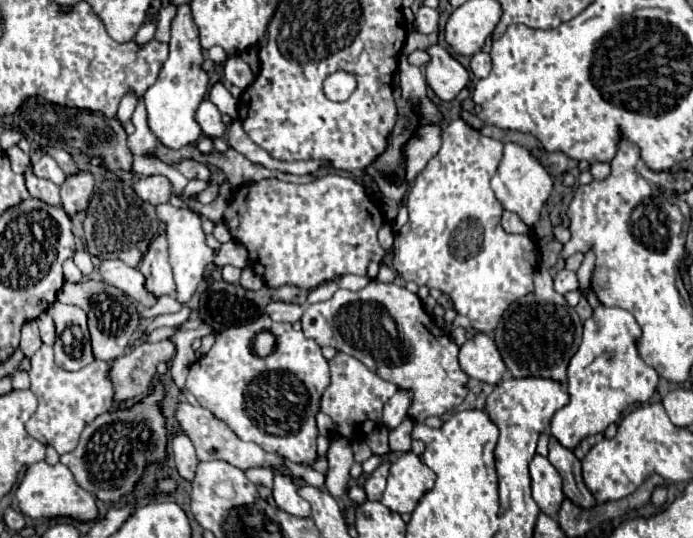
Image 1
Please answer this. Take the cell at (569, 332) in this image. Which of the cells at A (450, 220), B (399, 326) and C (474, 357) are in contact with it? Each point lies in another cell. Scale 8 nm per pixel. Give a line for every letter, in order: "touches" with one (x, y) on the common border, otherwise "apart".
A: touches (517, 299)
B: apart
C: touches (499, 353)

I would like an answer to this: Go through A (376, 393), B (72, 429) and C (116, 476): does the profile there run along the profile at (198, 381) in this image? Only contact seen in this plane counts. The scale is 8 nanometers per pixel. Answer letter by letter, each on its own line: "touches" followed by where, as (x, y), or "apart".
A: touches (328, 384)
B: apart
C: apart

